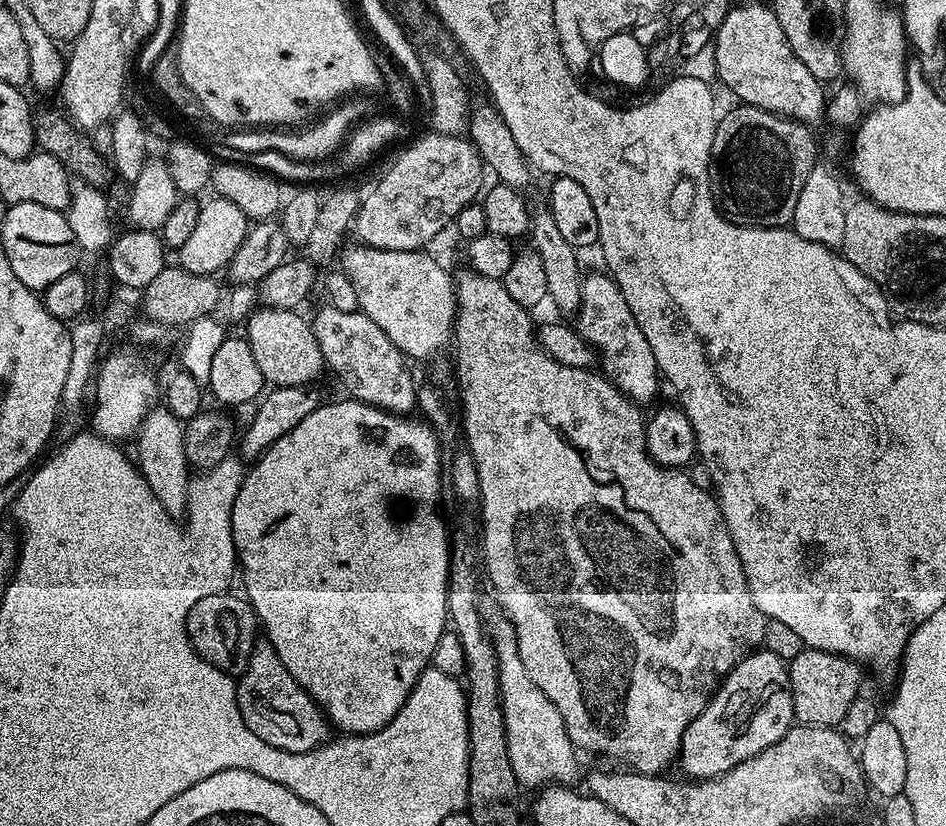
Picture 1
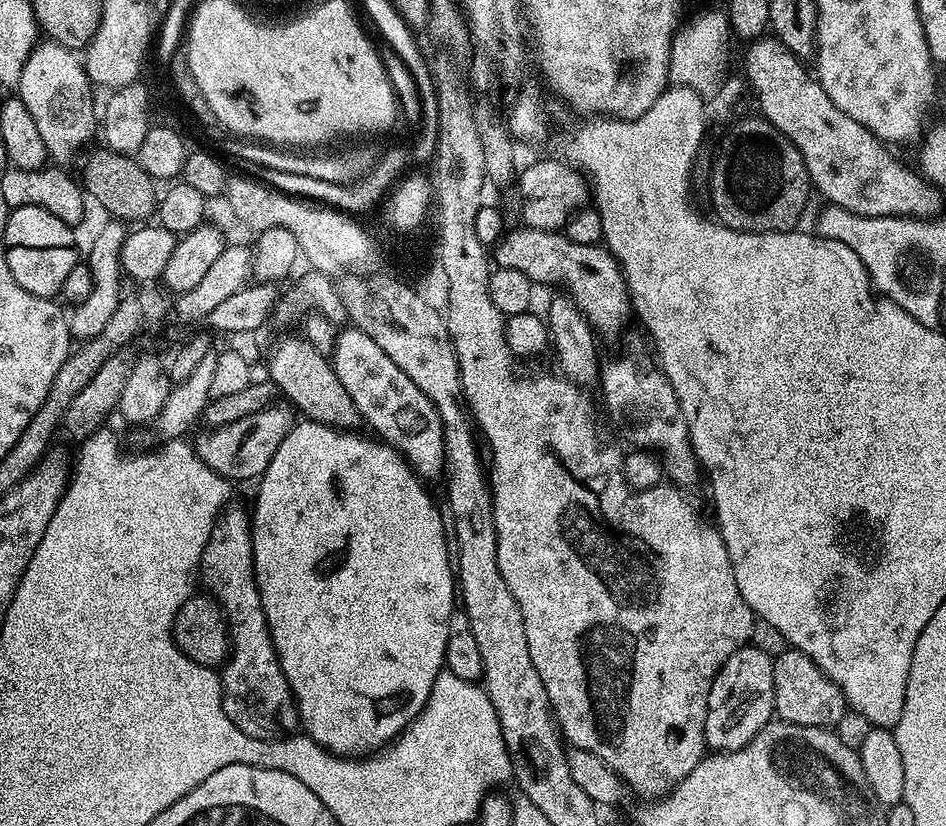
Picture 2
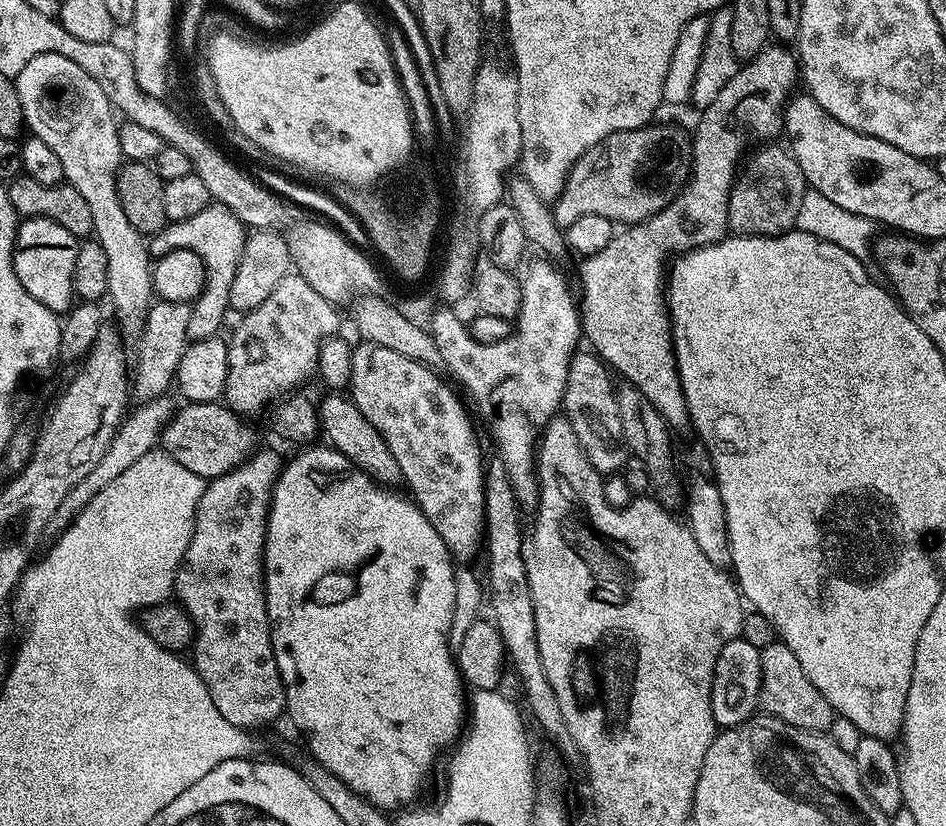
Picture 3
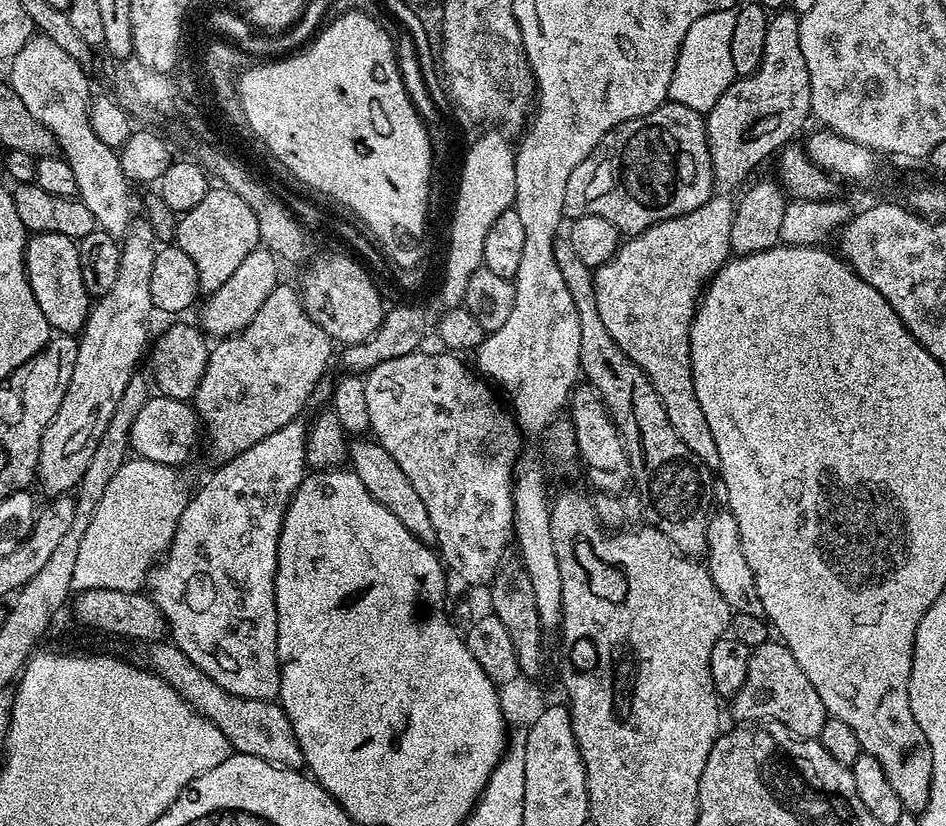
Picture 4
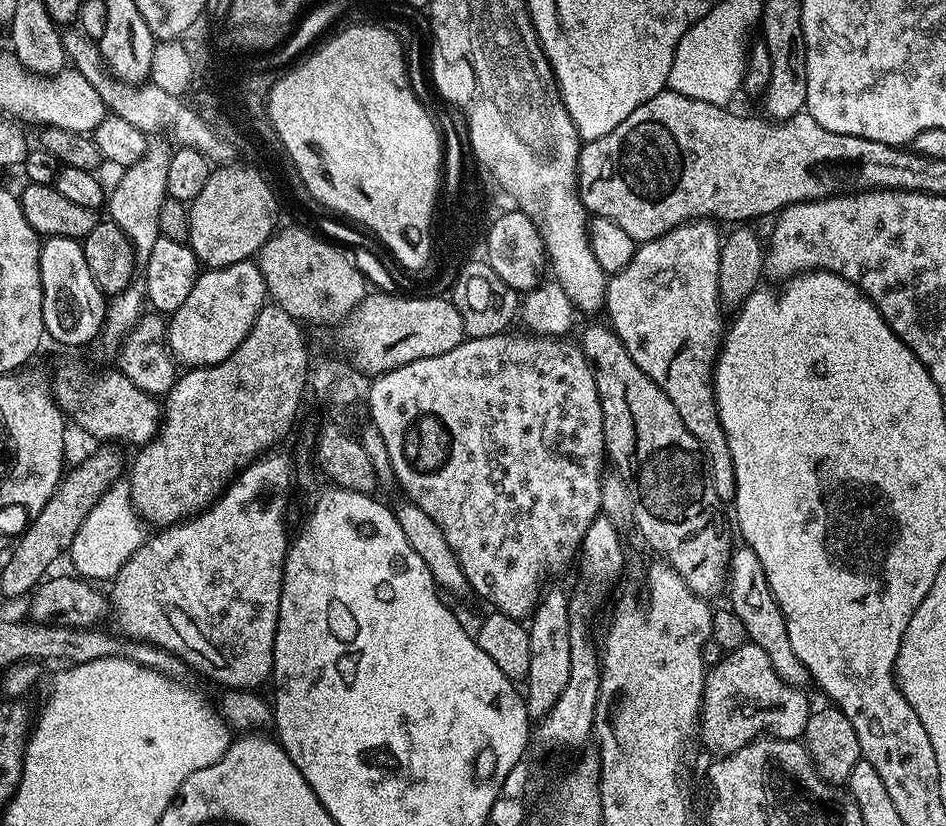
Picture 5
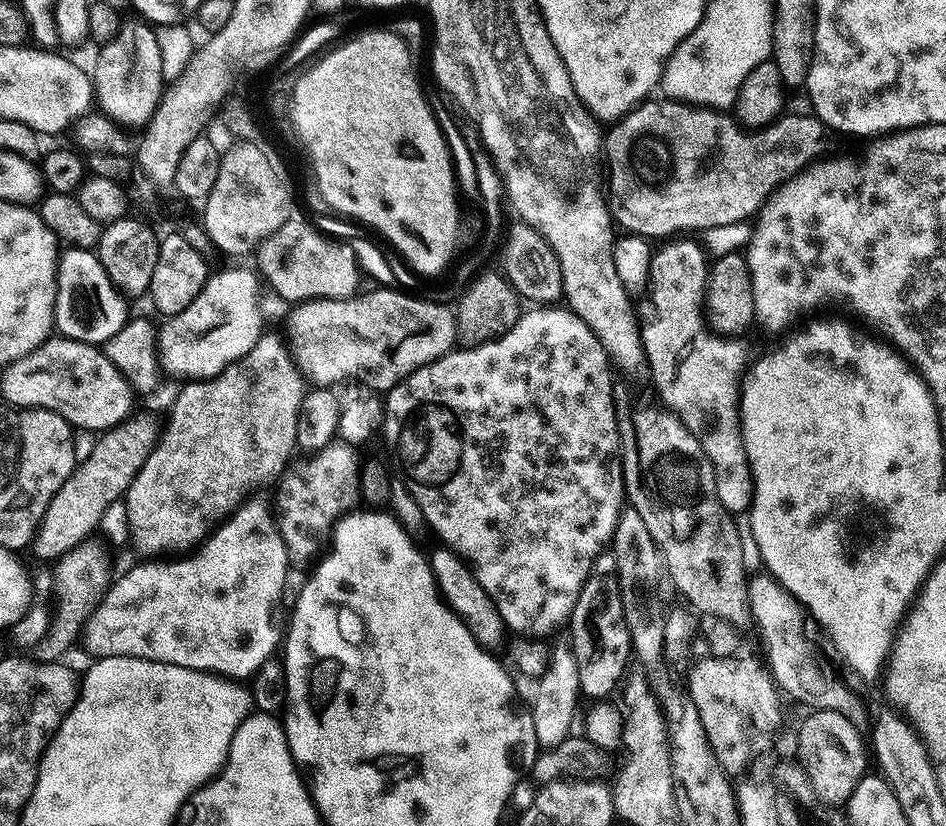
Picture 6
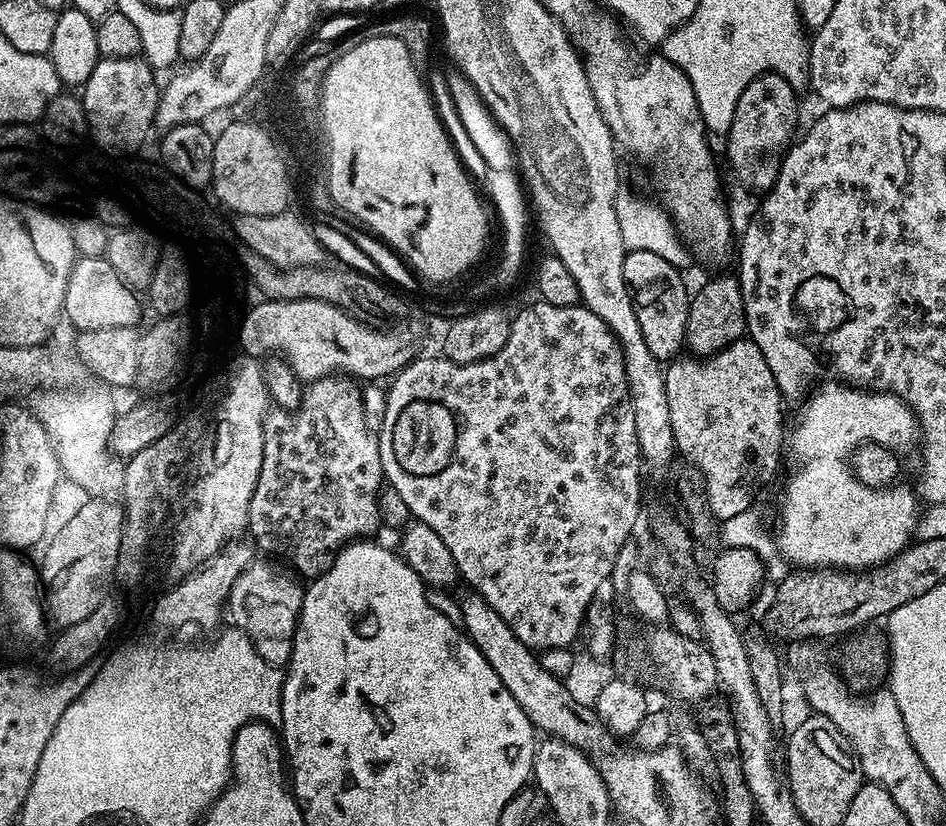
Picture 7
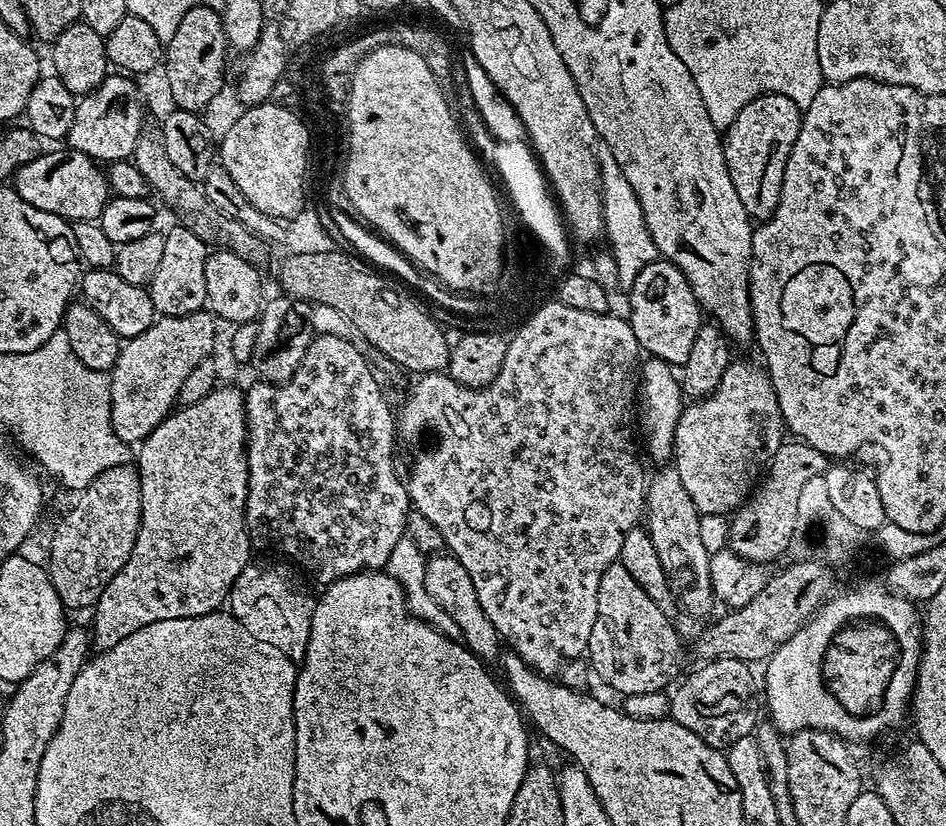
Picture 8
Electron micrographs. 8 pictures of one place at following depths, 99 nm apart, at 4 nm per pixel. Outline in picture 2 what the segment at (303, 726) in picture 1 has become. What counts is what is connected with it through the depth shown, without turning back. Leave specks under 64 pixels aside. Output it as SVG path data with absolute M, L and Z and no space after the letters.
M228 506L216 517L216 524L200 559L199 583L204 583L207 595L224 610L230 629L230 651L220 672L224 689L224 709L250 738L270 740L281 733L295 733L300 724L300 711L288 685L286 674L276 657L272 635L266 622L260 591L256 585L254 554L252 553L252 521L249 513Z

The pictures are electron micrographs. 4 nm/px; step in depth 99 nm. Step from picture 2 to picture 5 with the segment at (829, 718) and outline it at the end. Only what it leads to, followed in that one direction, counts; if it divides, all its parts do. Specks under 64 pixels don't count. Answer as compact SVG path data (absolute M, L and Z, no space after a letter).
M751 642L744 644L736 652L729 652L716 669L707 673L704 682L704 706L702 709L702 740L717 757L729 756L731 752L742 750L742 746L752 743L761 734L769 731L768 724L776 724L774 735L780 740L800 740L808 726L810 707L808 708L807 691L787 684L774 670L766 650Z

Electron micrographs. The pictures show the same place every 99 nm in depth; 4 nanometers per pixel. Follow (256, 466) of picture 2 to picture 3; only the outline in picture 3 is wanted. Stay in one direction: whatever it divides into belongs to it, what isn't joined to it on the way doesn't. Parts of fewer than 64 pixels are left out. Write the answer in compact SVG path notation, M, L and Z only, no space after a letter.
M220 402L211 404L183 405L185 408L175 413L160 434L159 443L163 451L174 458L174 462L186 466L186 470L198 474L204 481L216 480L222 474L239 468L257 451L256 432L231 408Z

